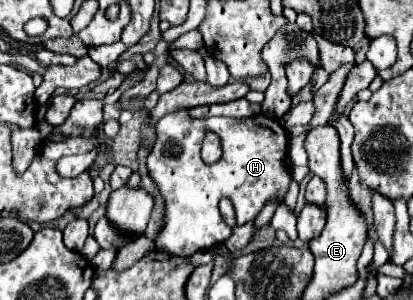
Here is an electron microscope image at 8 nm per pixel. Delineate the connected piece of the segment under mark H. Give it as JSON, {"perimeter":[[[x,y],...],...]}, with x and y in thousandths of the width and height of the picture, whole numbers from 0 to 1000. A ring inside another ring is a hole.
{"perimeter":[[[436,360],[426,373],[397,380],[383,413],[383,467],[368,507],[354,527],[358,580],[383,620],[383,640],[397,660],[397,727],[392,727],[392,767],[383,793],[373,800],[383,833],[397,833],[407,847],[436,847],[436,853],[460,853],[479,833],[513,833],[533,820],[557,780],[557,753],[538,733],[528,673],[533,660],[557,660],[571,700],[571,753],[586,753],[596,740],[610,740],[625,707],[649,680],[649,673],[688,673],[688,653],[697,640],[707,580],[697,560],[697,440],[688,413],[673,393],[625,380],[605,393],[504,393],[504,400],[479,400],[455,380],[455,360]],[[499,433],[523,440],[538,460],[538,527],[523,547],[494,547],[484,527],[484,493]]]}

